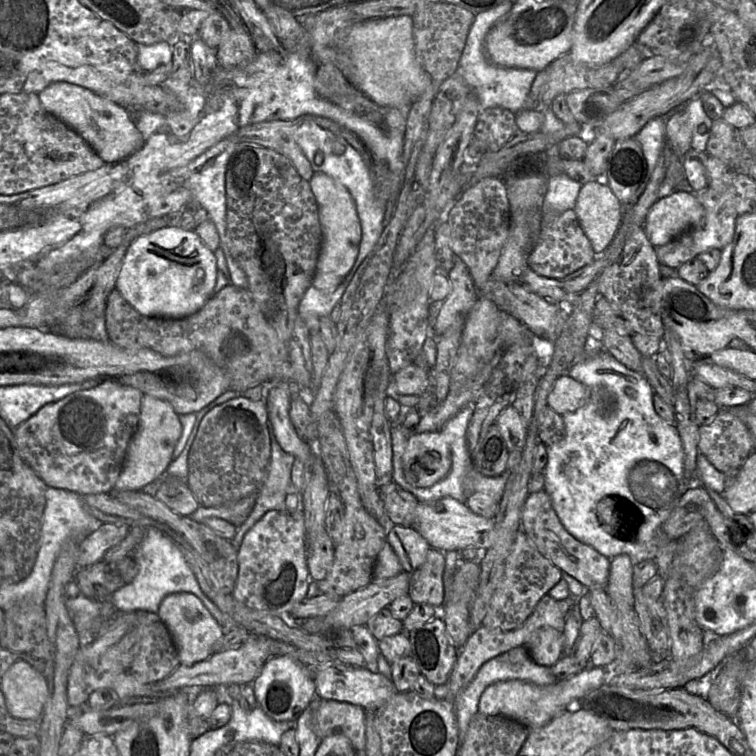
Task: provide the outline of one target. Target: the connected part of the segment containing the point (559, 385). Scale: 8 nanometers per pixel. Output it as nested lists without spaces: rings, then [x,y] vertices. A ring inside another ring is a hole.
[[[567,374],[555,381],[547,398],[548,406],[561,416],[582,407],[588,399],[588,388]]]

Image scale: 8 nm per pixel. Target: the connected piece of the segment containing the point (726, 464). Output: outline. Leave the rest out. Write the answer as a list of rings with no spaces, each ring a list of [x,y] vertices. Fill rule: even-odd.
[[[721,408],[715,419],[699,428],[699,453],[727,477],[727,485],[754,451],[754,439],[748,426],[727,408]]]

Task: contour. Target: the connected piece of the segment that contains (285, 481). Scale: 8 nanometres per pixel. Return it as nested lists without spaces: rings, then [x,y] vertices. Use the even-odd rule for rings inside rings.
[[[273,436],[273,443],[272,443],[272,457],[271,457],[271,464],[268,470],[268,475],[266,477],[266,481],[264,483],[264,486],[260,492],[260,494],[256,497],[254,506],[245,520],[245,522],[239,526],[237,526],[237,531],[235,534],[236,538],[234,541],[236,542],[237,548],[239,548],[245,534],[254,526],[256,522],[258,522],[268,511],[274,510],[274,509],[285,509],[285,498],[290,491],[290,488],[292,488],[292,470],[294,462],[297,462],[297,464],[303,465],[305,467],[305,464],[310,464],[311,469],[311,463],[310,462],[303,462],[302,460],[298,458],[294,458],[294,456],[288,452],[286,452],[281,445],[278,444],[277,440]]]

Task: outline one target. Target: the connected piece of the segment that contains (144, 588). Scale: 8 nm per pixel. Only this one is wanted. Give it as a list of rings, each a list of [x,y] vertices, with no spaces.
[[[147,528],[146,534],[140,545],[132,553],[138,567],[138,573],[130,582],[121,586],[111,596],[110,600],[119,612],[134,612],[137,610],[158,613],[162,600],[169,594],[187,592],[197,596],[208,609],[215,620],[223,627],[224,634],[236,627],[233,618],[226,616],[219,607],[201,590],[197,578],[183,554],[173,541],[168,541],[167,536],[159,528]]]

